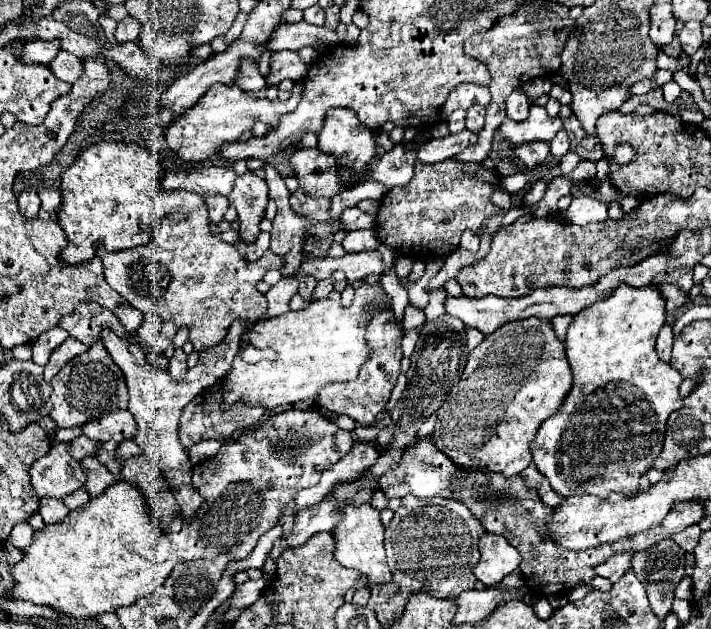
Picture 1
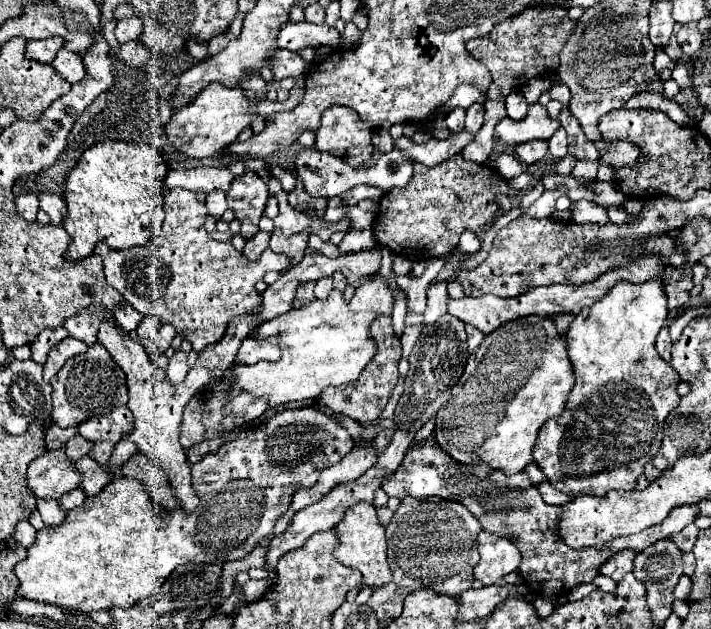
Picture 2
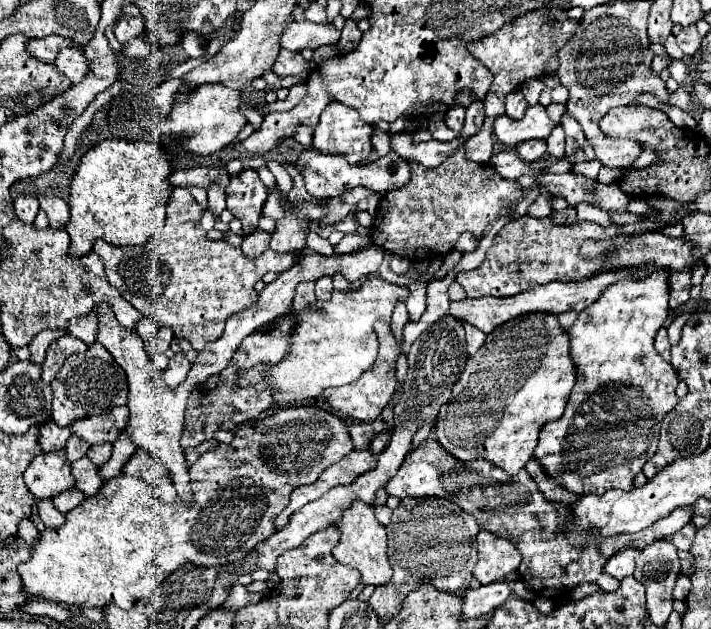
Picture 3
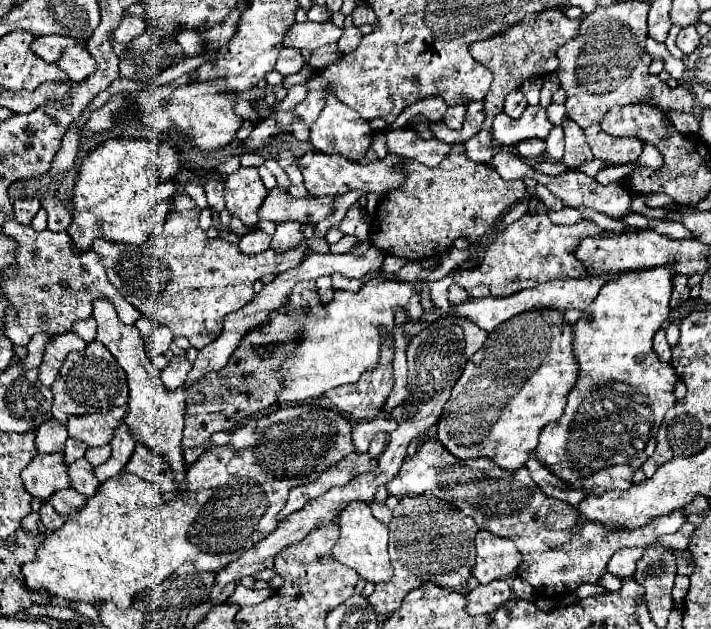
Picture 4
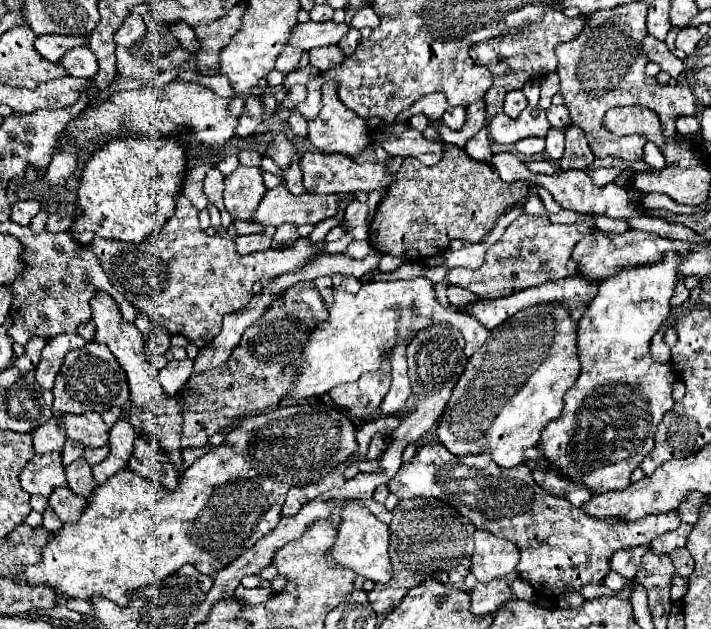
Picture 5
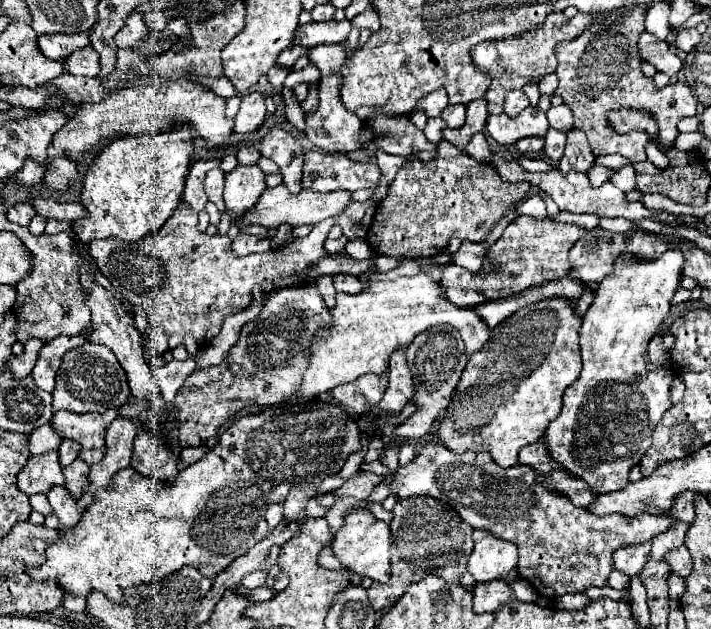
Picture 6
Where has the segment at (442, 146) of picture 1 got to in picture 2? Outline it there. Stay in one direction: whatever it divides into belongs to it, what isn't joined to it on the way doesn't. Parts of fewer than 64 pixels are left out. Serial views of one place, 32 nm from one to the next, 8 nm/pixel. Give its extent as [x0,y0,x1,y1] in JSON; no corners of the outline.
[394,132,474,166]

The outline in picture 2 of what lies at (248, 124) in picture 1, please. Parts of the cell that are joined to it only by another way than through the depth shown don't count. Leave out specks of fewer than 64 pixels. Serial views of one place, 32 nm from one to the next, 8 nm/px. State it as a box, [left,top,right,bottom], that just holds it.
[162,84,304,158]

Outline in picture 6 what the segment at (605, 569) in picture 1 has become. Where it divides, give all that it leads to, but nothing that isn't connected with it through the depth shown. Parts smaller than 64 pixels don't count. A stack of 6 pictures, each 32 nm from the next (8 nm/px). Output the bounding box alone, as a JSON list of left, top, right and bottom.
[614,542,650,576]

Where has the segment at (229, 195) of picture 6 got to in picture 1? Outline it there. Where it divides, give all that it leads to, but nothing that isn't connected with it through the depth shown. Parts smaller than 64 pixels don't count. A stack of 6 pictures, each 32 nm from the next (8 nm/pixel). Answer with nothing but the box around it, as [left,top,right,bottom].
[228,170,268,242]

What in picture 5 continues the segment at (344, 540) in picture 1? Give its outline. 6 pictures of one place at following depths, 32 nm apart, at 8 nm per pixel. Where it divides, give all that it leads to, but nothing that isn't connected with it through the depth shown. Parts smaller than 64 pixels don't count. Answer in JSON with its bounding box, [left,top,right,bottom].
[332,504,392,582]

